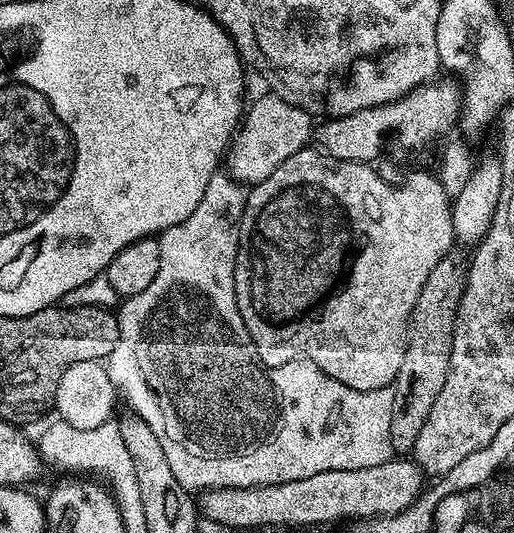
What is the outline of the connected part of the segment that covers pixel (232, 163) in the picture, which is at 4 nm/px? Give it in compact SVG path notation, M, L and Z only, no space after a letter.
M274 94L266 95L261 97L248 112L246 109L225 156L225 168L227 164L228 170L231 171L228 172L230 179L238 180L244 186L254 186L265 178L269 178L269 174L273 174L273 170L277 170L277 166L281 166L281 162L285 162L285 158L293 158L293 154L308 147L313 140L312 113L308 109L293 106Z

